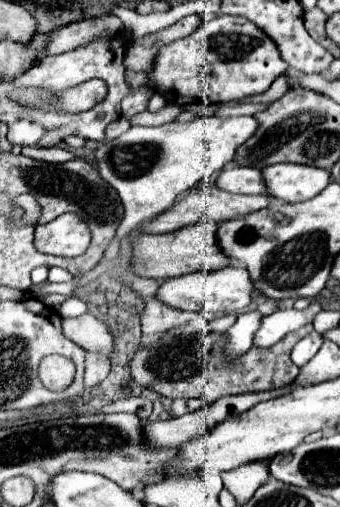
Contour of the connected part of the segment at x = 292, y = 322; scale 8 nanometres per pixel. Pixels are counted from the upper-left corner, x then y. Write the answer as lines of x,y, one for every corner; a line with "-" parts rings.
311,304
305,310
277,310
269,316
263,318
263,324
259,328
259,332
255,334
255,344
257,348
271,348
273,344
277,344
287,332
299,330
301,326
305,326
307,322
311,322
317,312
321,310
319,304

